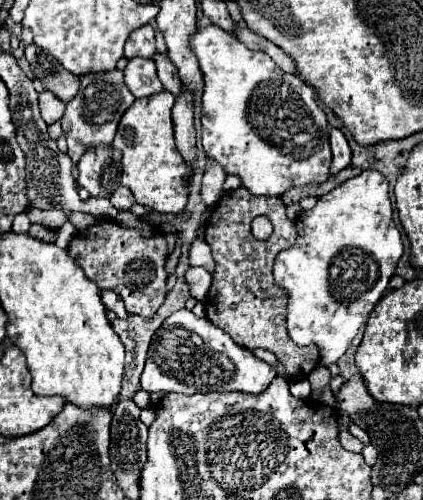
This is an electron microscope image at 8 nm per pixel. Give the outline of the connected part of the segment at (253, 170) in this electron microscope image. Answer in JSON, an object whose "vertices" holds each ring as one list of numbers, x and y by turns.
{"vertices":[[217,25,197,29,191,37,191,49,199,59,205,89,203,89,203,147,205,153,219,161,225,173,239,175,243,187,253,195,281,197,291,187,309,183,323,183,329,179,331,147,329,147,329,121,325,111,317,105,315,87,305,83,295,73,285,73,263,51,247,49,233,33]]}

